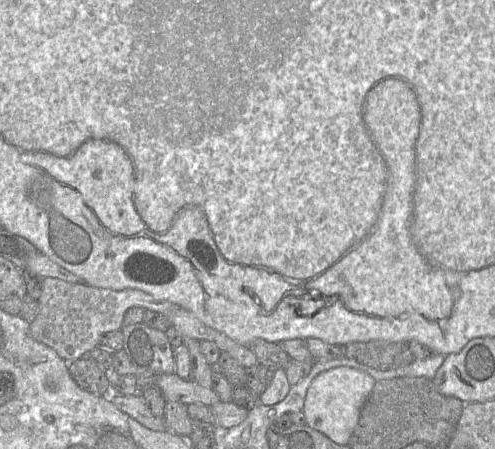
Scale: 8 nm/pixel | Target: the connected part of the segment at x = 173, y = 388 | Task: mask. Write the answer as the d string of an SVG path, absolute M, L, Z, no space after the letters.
M175 373L159 375L155 385L169 402L180 402L185 405L203 404L208 407L220 402L212 388L203 387L195 381L182 379Z

